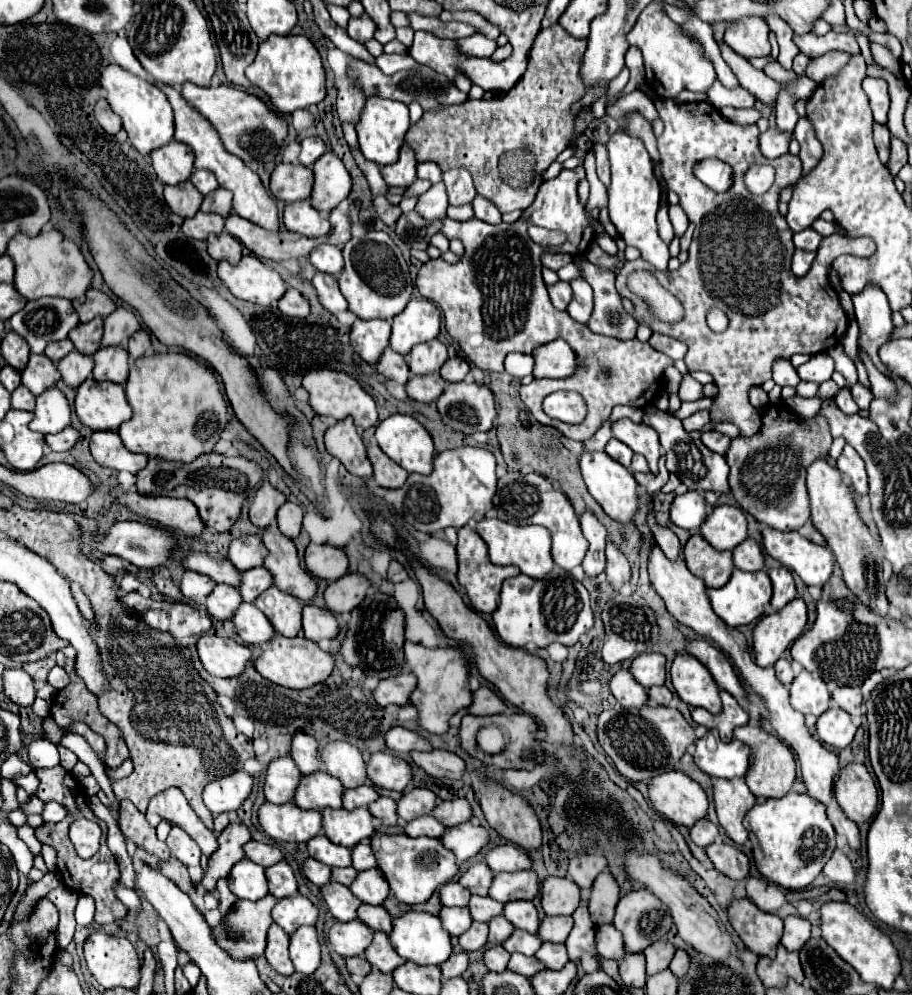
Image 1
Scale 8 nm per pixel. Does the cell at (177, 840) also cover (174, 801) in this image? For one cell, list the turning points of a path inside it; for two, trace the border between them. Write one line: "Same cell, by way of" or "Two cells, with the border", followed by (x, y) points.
Two cells, with the border (173, 826), (177, 825), (186, 831), (200, 846), (201, 850)

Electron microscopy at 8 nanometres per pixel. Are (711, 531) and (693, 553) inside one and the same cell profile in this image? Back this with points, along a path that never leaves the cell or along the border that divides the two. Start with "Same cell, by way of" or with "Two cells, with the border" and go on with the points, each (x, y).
Two cells, with the border (699, 532), (714, 549), (720, 551), (732, 550)

